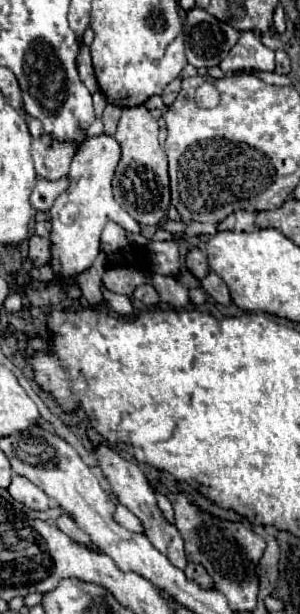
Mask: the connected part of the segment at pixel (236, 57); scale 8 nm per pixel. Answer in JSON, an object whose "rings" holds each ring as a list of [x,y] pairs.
{"rings":[[[244,31],[232,51],[222,59],[220,69],[240,71],[240,69],[258,69],[258,71],[274,71],[274,51],[264,47],[260,35],[254,31]]]}

